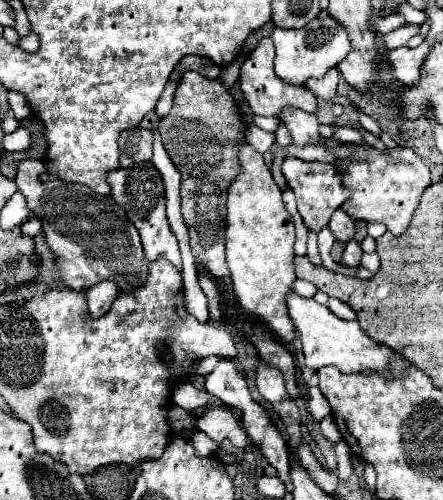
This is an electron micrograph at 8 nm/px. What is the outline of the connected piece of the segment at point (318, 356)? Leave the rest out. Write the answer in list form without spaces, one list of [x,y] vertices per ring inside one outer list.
[[[290,293],[286,303],[290,319],[294,321],[296,331],[302,339],[306,365],[310,369],[334,365],[342,373],[372,373],[372,375],[384,375],[388,379],[398,379],[414,367],[414,363],[408,361],[400,351],[376,343],[368,333],[362,331],[358,321],[338,319],[326,305],[320,305],[314,299],[304,299],[296,293]]]

